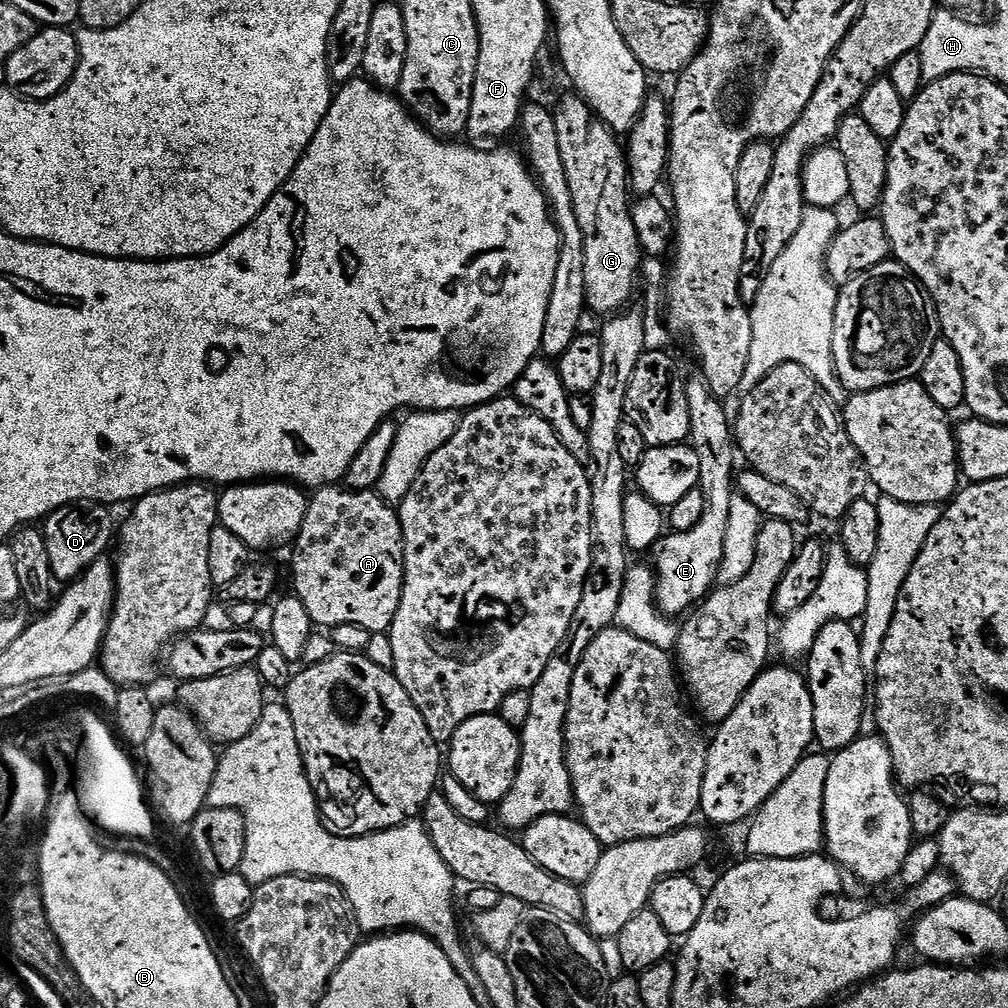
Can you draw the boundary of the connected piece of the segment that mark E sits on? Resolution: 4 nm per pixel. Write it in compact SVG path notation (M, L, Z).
M689 375L686 380L686 402L690 406L690 444L696 449L698 462L702 465L702 488L708 504L702 518L693 528L665 535L655 549L654 598L660 611L669 618L683 617L689 609L699 605L717 583L720 563L724 557L726 526L730 522L734 473L737 471L738 449L730 412L728 416L724 409L725 401L712 393L704 375L695 375Z

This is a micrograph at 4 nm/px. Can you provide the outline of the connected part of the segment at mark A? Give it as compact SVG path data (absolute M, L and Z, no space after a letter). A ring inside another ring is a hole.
M325 486L313 491L294 547L294 594L302 606L306 606L306 614L310 614L313 625L331 630L349 624L362 626L371 633L391 629L404 589L404 539L399 511L383 500L379 491L354 492L344 486Z

